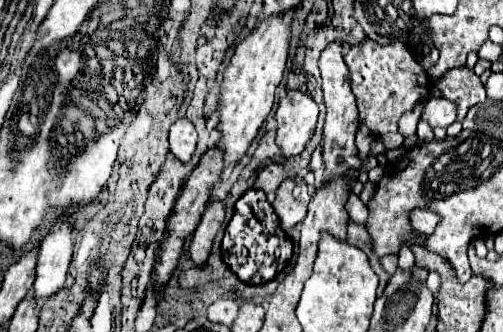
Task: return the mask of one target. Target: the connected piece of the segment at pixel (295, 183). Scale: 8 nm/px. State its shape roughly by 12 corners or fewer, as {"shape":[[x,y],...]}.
{"shape":[[285,180],[273,208],[283,230],[303,220],[309,200],[303,180]]}

